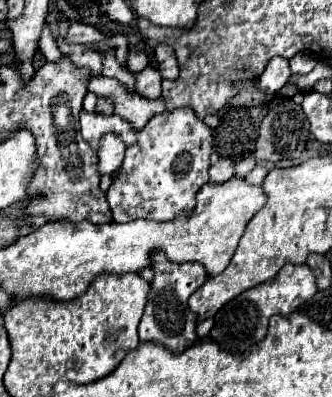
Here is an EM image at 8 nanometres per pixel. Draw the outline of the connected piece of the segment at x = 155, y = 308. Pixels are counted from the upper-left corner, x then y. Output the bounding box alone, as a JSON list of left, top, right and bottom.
[139,253,207,353]

